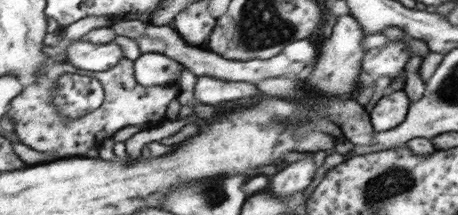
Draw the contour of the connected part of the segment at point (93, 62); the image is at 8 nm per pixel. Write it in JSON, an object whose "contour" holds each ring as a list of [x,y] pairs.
{"contour":[[[73,42],[73,46],[66,49],[67,60],[85,73],[100,75],[105,71],[115,69],[125,58],[123,47],[117,42],[107,44],[93,44],[91,42]]]}

